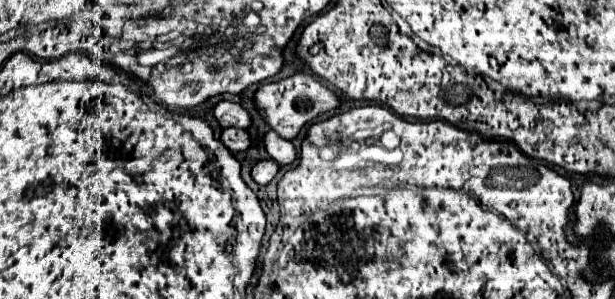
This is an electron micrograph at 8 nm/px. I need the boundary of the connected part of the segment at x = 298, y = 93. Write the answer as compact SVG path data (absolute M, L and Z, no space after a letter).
M296 73L288 79L282 81L272 81L272 83L264 83L260 85L260 89L254 93L254 103L258 113L262 115L262 119L284 139L294 139L298 135L298 131L312 121L314 117L318 117L324 111L336 109L338 107L338 97L324 87L322 83L314 81L312 75L306 73Z

